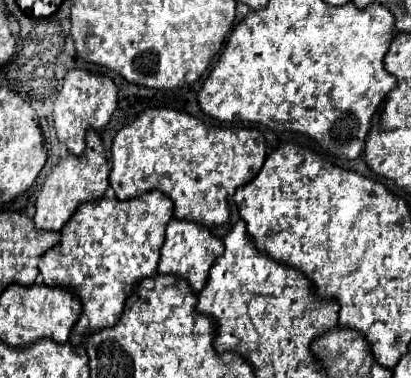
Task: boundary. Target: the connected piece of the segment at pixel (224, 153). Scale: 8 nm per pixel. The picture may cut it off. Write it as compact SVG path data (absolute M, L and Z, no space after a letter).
M151 108L139 114L133 124L121 128L113 140L111 148L113 168L109 174L109 184L115 190L115 196L121 200L137 198L145 192L159 190L161 194L169 196L175 204L175 216L181 220L197 222L209 230L211 234L223 238L225 232L231 230L231 198L235 190L247 184L253 174L249 166L263 166L265 162L265 138L257 128L235 128L235 126L207 126L201 120L171 108Z

